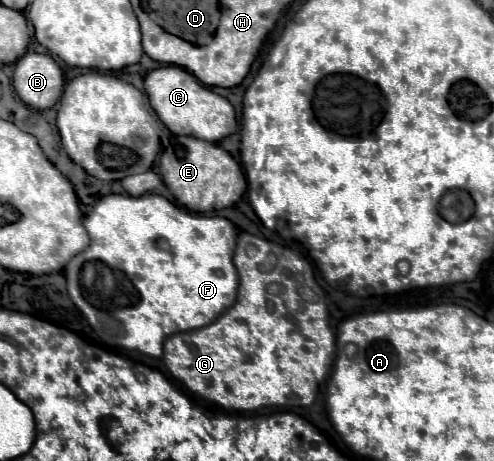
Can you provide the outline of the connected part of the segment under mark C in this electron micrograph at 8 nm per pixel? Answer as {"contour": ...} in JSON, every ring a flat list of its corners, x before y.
{"contour":[[162,66,150,70,144,78,144,90,150,106,172,134,186,134,208,142,218,142,236,130,236,114,232,104,220,94,202,86,190,72,178,66]]}

